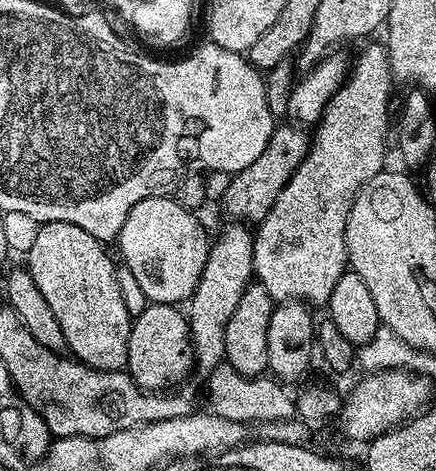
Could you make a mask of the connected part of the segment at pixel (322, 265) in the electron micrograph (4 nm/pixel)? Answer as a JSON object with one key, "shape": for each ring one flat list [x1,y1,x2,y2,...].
{"shape":[[384,44,369,45,354,61,351,61,351,68,348,70,345,82,339,87,339,91,335,91,335,95,325,105,325,110,320,121,317,122,311,133,311,144,305,161,299,163,299,167,295,171,295,175,291,175,291,179,283,187,283,191,279,195,279,199,275,199,275,203,271,207,271,211,267,211,267,215,256,226,255,236,253,238,253,250,255,251,255,259,253,260,253,271,256,280,263,287,267,287,267,295,273,297,274,302,282,301,303,301,310,307,328,306,331,299,331,291,335,291,335,283,339,283,339,279,347,271,347,247,345,246,345,220,351,211,353,201,357,198,357,192,370,181,376,173,382,172,386,168,385,165,385,140,391,137,391,113,389,117,389,96,393,93,395,82,393,72,389,66,389,51]]}

